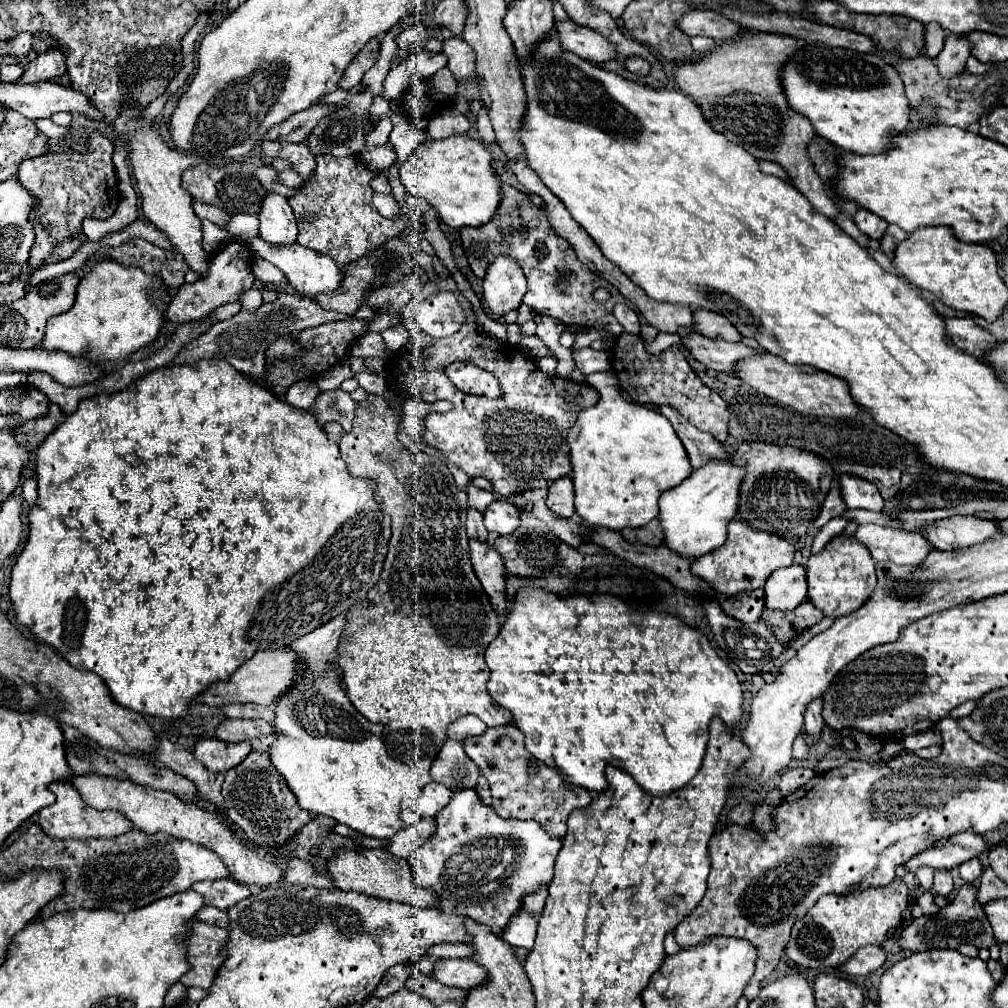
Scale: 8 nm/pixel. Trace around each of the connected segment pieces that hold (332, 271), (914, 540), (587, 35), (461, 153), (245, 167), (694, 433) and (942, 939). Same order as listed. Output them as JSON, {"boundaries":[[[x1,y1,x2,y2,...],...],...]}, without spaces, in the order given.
{"boundaries":[[[254,237,252,241,248,241,252,257,262,257,266,261,270,261,274,267,278,267,286,279,290,281,290,285,294,289,298,289,298,293,302,297,312,297,316,293,330,293,336,291,338,285,342,283,342,275,340,269,336,265,336,261,332,261,332,257,328,255,320,255,308,247,302,245,268,245,266,241,260,241,260,237]],[[860,525,854,537,868,547,872,559,878,563,892,561,896,565,920,565,920,561,924,561,924,557,932,551,926,537,918,531,898,531,882,525]],[[570,19,556,21,554,27,560,37,562,49,568,49,568,51,576,53,578,57,588,59,598,65,614,57,614,47,610,45,608,39,604,41,604,37,600,33,594,33,592,29,584,29]],[[468,135,422,143,400,167,400,181,414,197,428,201,448,227,486,225,500,205,500,177,494,171,490,151]],[[250,157,244,163,228,163,226,167,214,169,206,163,190,167,182,173,182,185,192,195,192,199,198,199,202,203,216,205,218,209,236,215,236,213,258,213,260,205,264,201,264,187,254,179,254,169,260,167,260,157]],[[656,407,654,411,664,415,672,423,672,427,676,429,684,449,688,451,688,459,690,459,694,469,702,467,710,459,728,457,724,445,716,443,716,439,710,437,708,433,698,431,694,425,688,425,688,421,684,417,680,417,680,413,676,409,672,409,672,407]],[[972,885,960,887,956,897,940,909,940,915,924,915,920,919,914,919,908,927,900,933,900,949,902,951,928,951,928,949,958,949,962,943,974,945,974,947,992,947,996,943,992,935,992,927,984,915,982,905,976,901,976,889]]]}

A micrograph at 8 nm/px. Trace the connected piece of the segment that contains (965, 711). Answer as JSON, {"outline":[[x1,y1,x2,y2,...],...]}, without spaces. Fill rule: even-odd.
{"outline":[[966,701,964,705,958,705,956,709,952,709,952,713,950,713,950,717,952,719,960,719,960,717,968,717,974,709,976,709,976,701]]}

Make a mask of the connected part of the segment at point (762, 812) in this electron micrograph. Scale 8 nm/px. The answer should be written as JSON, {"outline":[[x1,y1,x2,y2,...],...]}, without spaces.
{"outline":[[760,801,756,805,756,815,754,815,754,821,752,825,760,831,760,833,766,833,772,829,772,813,774,813,774,805,766,805,764,801]]}

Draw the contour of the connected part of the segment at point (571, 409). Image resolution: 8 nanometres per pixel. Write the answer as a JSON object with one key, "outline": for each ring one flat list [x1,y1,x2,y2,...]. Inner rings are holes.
{"outline":[[440,277,436,281,436,285,438,285,436,289,444,287,444,289,450,289,452,293,456,293,458,301,464,307,466,323,462,325,460,331,456,331,448,339,434,339,434,337,430,337,430,335,426,335,424,331,418,329,418,325,412,317,412,311,406,309,402,313,402,323,410,329,412,341,404,349,400,349,396,355,388,357,390,363,392,363,390,365,390,375,392,375,392,381,398,387,402,387,408,393,418,395,428,405,436,403,436,401,442,401,442,399,452,403,452,409,446,411,446,413,428,413,428,417,426,417,426,443,440,449,468,477,488,479,492,483,492,491,500,497,510,497,514,493,524,493,524,491,530,491,530,489,548,489,556,479,566,477,566,475,572,473,570,457,568,457,568,443,566,443,564,431,568,431,576,423,576,417,582,409,592,407,592,405,596,405,596,401,600,401,600,393,594,387,590,387,588,383,576,383,572,379,562,379,562,377,556,377,556,375,552,375,552,377,544,375,540,371,540,367,536,365,536,361,530,355,526,355,520,347,516,347,508,341,492,339,476,327,476,315,472,311,472,305,458,291,452,277,448,277,448,279],[454,361,474,363,474,365,490,371,494,377,500,377,502,395,498,399,472,397,472,395,466,395,460,389,456,389,456,385,452,385,452,381,444,373,446,365,450,365]]}

